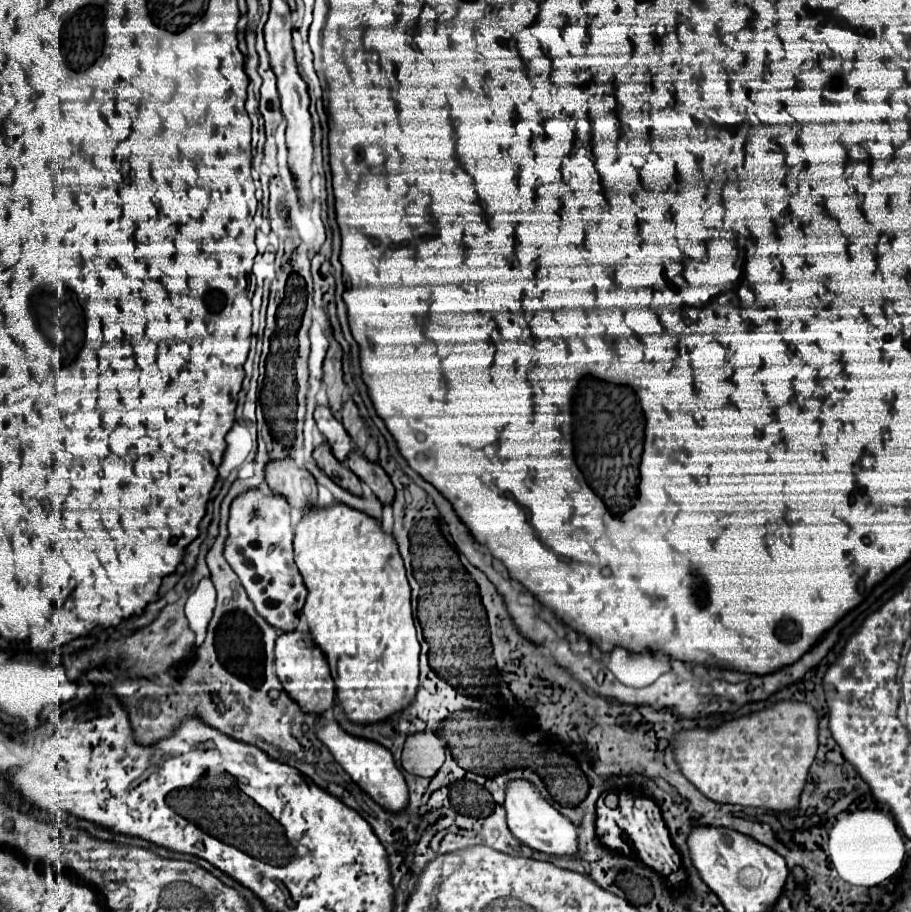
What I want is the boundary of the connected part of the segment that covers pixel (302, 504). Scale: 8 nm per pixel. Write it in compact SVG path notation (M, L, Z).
M268 460L264 472L266 472L266 482L270 490L282 492L290 500L290 506L304 510L316 504L316 480L308 470L302 470L294 460Z

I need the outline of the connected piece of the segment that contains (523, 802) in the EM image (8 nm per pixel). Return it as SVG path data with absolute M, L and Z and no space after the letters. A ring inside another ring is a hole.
M518 778L506 782L506 802L504 802L506 814L508 814L508 828L512 834L526 846L546 852L546 854L574 854L578 850L578 834L576 826L566 820L536 788L534 782Z

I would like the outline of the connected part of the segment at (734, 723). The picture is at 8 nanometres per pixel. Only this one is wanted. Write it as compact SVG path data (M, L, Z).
M778 700L776 704L762 708L762 712L722 722L716 728L694 726L690 730L680 730L674 734L670 746L680 772L710 800L790 812L794 810L794 804L798 804L798 796L818 750L818 714L806 702Z

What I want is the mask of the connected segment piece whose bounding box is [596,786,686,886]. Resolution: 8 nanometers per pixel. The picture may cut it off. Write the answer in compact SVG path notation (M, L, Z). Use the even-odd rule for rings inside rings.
M630 786L610 788L610 790L602 792L596 808L598 808L598 814L596 814L598 816L596 818L598 838L602 840L602 844L606 844L606 848L620 852L620 854L626 854L630 858L642 860L646 866L660 872L660 876L666 878L668 886L682 886L682 880L686 880L686 874L682 870L680 856L678 856L678 852L676 852L676 848L670 840L668 828L662 820L660 808L658 808L658 804L654 802L652 796L644 794L640 788L630 788ZM608 792L616 792L618 798L620 798L618 808L614 808L614 810L604 806L604 798L606 798Z

